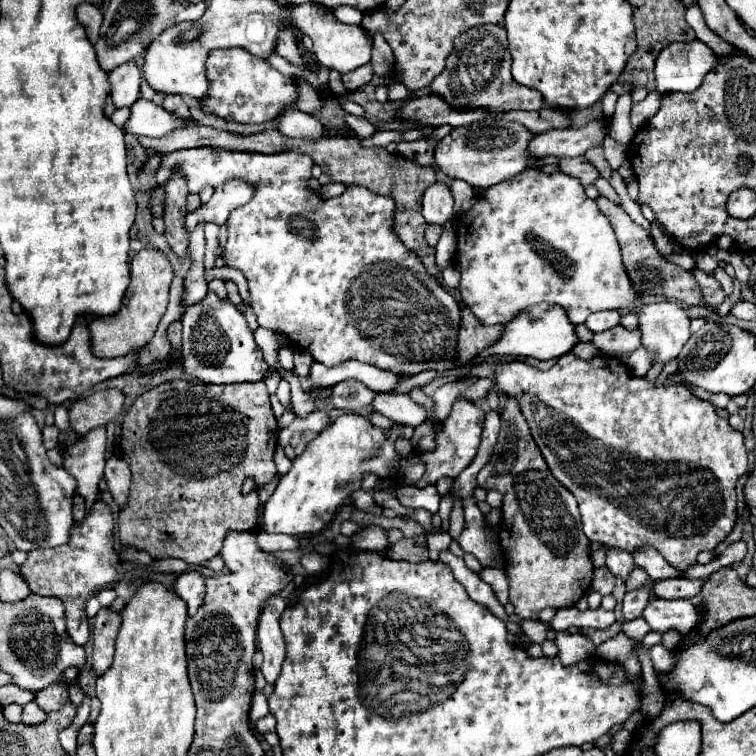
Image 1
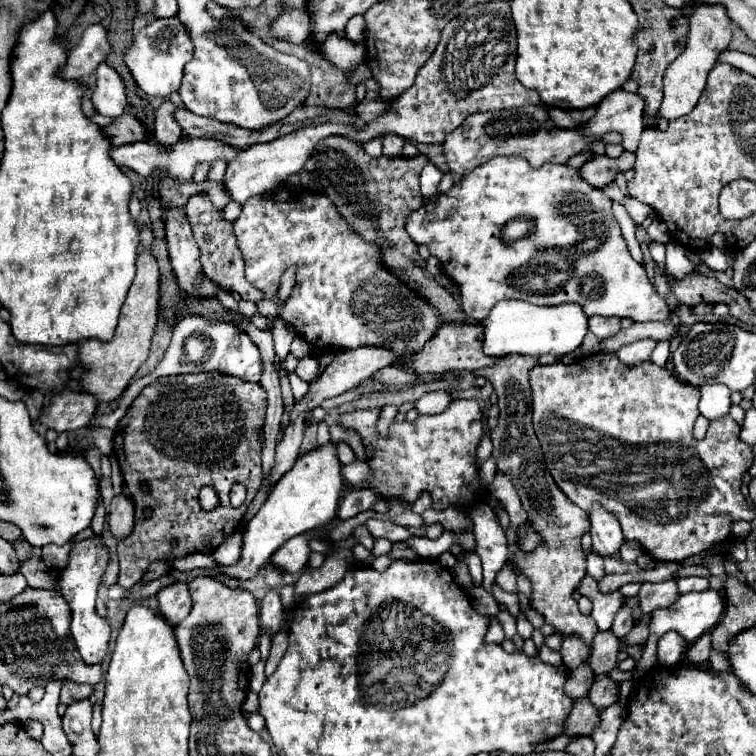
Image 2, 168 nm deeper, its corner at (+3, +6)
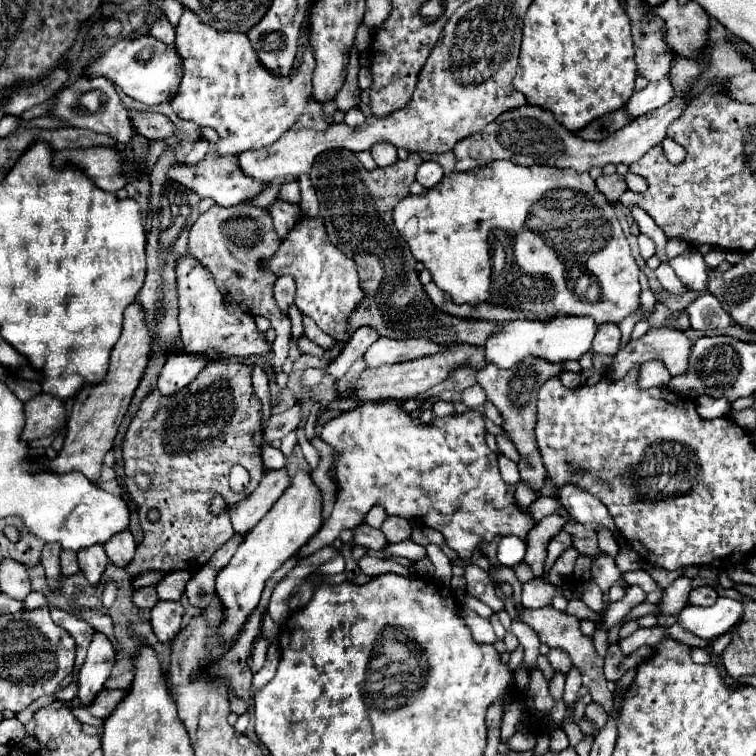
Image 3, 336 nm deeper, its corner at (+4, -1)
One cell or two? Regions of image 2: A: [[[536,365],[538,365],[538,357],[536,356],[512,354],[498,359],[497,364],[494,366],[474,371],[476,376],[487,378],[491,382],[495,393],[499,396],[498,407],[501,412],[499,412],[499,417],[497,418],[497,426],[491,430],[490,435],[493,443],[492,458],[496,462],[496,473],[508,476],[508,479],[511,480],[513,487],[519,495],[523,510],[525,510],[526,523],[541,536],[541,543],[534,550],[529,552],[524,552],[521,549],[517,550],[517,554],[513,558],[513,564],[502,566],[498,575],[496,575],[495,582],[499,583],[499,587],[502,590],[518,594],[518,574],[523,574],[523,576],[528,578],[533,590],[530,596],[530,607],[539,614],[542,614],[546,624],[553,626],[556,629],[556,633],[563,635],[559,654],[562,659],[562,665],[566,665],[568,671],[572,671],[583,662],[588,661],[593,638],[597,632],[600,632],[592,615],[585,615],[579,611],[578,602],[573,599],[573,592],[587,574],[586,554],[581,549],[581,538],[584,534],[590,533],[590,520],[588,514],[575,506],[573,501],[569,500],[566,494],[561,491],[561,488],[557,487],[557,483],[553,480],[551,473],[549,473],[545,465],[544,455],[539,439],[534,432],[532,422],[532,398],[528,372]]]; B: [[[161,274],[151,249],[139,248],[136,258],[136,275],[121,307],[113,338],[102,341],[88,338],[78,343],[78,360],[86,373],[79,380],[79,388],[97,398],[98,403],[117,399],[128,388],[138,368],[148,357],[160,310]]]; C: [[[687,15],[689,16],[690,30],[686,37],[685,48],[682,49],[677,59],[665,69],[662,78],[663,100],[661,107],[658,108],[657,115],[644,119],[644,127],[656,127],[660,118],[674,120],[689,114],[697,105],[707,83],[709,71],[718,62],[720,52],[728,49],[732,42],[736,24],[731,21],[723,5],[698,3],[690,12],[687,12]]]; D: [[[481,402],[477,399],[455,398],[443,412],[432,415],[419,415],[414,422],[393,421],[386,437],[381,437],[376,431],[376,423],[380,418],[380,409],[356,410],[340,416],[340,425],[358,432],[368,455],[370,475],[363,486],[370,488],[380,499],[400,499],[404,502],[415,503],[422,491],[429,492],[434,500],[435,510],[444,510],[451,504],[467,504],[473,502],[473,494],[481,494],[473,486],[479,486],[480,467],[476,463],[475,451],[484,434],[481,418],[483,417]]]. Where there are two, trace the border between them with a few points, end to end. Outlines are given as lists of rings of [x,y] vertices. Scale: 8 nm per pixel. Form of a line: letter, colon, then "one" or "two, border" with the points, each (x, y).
A: two, border (563, 636), (568, 633), (575, 633), (589, 647)
B: one
C: one
D: one

